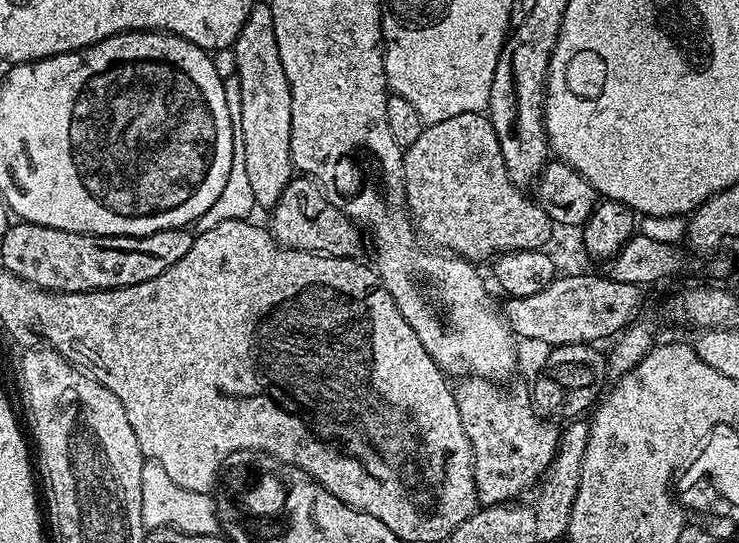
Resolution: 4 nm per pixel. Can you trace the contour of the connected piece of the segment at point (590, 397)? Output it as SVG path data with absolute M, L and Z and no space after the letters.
M557 344L549 351L552 353L544 364L544 373L530 388L533 403L545 417L556 422L568 422L584 411L587 413L601 399L606 388L604 380L609 379L609 374L605 353L598 349L590 344Z

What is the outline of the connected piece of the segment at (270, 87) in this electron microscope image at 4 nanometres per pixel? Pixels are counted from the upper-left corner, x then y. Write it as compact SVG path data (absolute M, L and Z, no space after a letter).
M253 3L247 22L242 26L234 45L236 52L236 76L240 79L240 112L238 108L238 134L246 154L246 167L250 187L254 190L257 209L275 208L282 190L294 178L292 151L290 150L290 130L292 129L292 99L290 82L286 82L286 70L282 70L282 58L278 58L278 42L274 38L274 14L271 3Z

